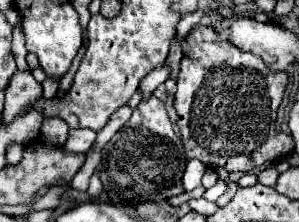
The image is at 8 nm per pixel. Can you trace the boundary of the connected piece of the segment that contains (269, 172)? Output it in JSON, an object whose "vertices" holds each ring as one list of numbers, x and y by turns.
{"vertices":[[270,165,270,167,266,167,266,169,262,169,262,171,258,173,258,181,260,181,262,185,274,187,274,185,276,185,276,179,278,179,278,171,276,171,274,165]]}

